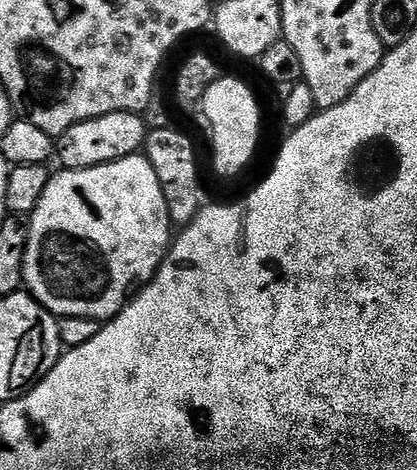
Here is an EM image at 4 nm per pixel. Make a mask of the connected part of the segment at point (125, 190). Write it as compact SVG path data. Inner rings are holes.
M142 153L88 169L59 172L51 174L36 209L28 216L22 282L33 299L55 317L112 320L153 279L170 249L172 224L160 177Z

